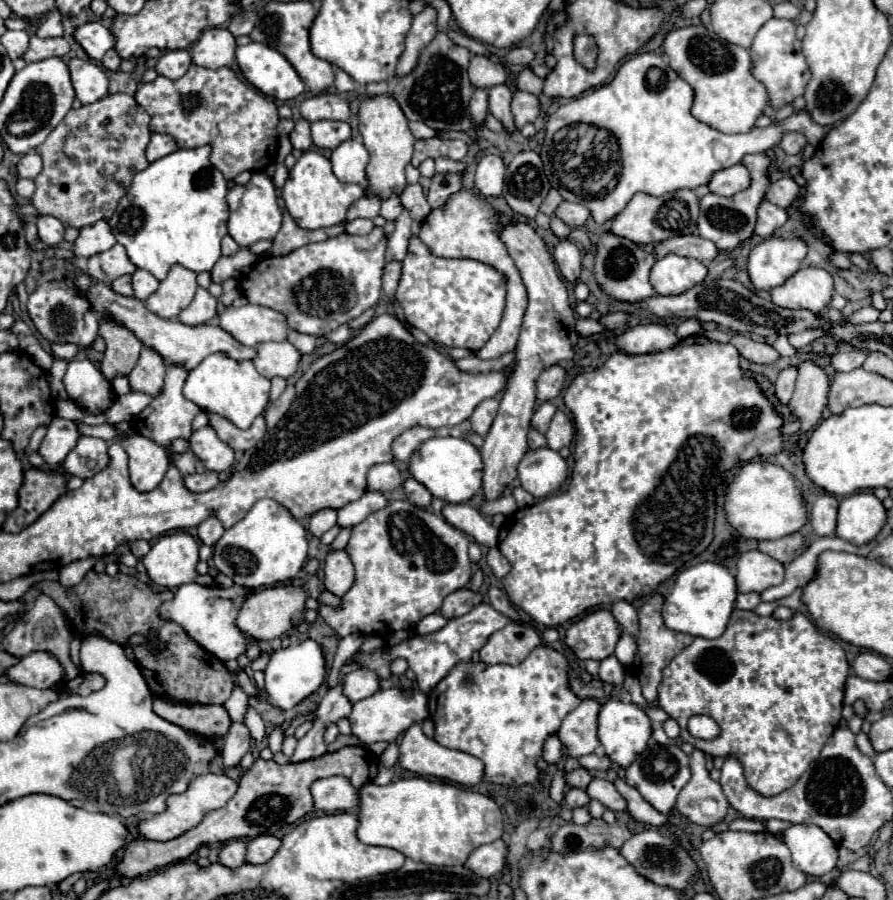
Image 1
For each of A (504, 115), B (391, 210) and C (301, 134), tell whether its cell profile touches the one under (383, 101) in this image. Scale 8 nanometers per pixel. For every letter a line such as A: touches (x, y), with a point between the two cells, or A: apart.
A: apart
B: touches (390, 195)
C: apart

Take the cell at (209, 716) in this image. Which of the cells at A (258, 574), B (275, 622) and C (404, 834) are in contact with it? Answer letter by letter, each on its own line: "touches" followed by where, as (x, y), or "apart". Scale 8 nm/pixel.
A: apart
B: apart
C: apart

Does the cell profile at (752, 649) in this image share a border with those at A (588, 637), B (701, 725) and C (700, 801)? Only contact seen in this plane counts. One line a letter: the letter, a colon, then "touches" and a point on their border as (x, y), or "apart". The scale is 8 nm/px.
A: apart
B: touches (703, 737)
C: touches (700, 749)

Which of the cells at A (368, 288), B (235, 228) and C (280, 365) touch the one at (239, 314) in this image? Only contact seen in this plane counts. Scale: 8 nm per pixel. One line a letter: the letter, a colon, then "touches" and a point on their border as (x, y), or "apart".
A: touches (276, 310)
B: apart
C: touches (270, 341)

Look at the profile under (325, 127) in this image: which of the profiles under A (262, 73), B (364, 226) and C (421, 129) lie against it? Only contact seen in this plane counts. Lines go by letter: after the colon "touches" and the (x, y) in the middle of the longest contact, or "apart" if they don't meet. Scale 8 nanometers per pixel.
A: apart
B: apart
C: apart

